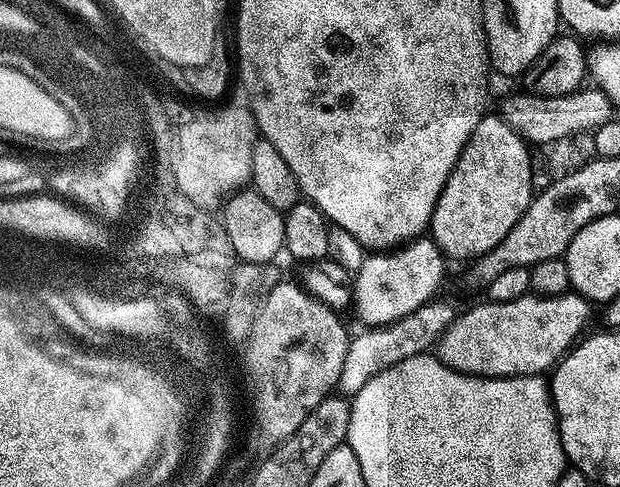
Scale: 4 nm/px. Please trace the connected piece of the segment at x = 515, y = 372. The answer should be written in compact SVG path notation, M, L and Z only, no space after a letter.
M531 292L524 295L520 300L508 300L507 302L482 300L479 306L474 306L471 310L464 311L463 314L461 311L451 325L443 331L441 337L436 342L436 356L448 368L459 370L461 374L476 374L479 378L525 378L527 376L542 376L579 341L580 335L583 333L581 330L585 328L586 321L590 318L590 310L592 310L591 303L587 302L581 294L575 294L573 292L567 292L560 296L552 296L551 298L544 298Z

